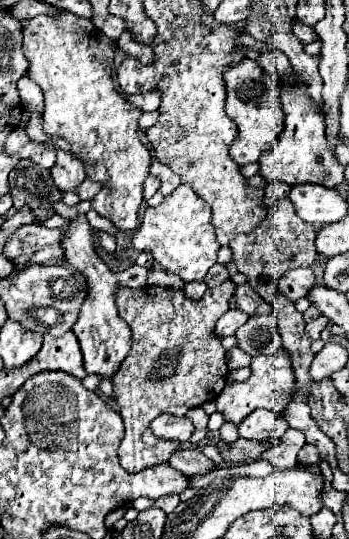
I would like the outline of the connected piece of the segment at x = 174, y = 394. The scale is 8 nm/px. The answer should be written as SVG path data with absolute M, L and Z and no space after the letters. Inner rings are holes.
M225 281L215 289L207 289L201 301L191 301L189 297L185 297L185 293L181 289L165 289L165 287L143 287L143 289L127 289L125 287L125 289L117 291L119 317L123 321L127 321L129 327L133 329L133 349L127 355L127 359L123 361L123 367L119 369L119 375L115 375L115 381L113 381L115 401L119 405L121 417L125 421L125 437L123 437L121 447L119 447L119 461L129 473L137 473L137 471L147 469L151 465L165 463L179 449L179 441L155 439L153 431L149 429L149 423L157 415L161 415L161 413L185 415L191 407L199 407L205 401L215 399L223 391L225 381L227 381L227 371L229 371L227 359L225 359L225 349L223 349L219 337L215 337L211 333L213 333L217 319L229 309L233 289L235 289L235 283ZM173 347L183 349L183 353L179 355L179 363L175 365L175 375L171 379L165 379L165 381L153 381L149 377L149 373L153 371L157 359Z

